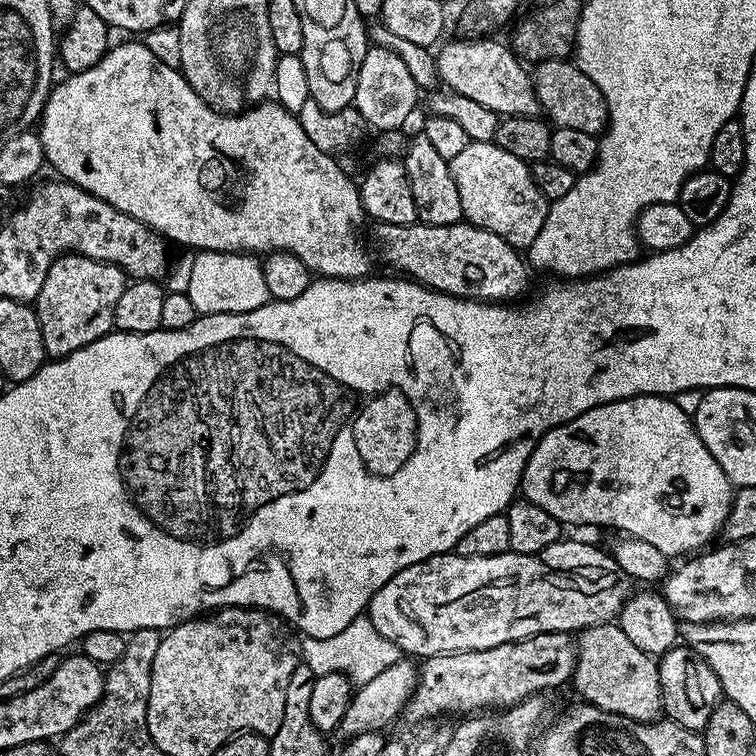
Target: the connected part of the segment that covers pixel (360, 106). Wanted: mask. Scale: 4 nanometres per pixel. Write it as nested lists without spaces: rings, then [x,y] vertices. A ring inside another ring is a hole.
[[[375,46],[369,47],[368,53],[366,54],[366,58],[362,58],[362,70],[358,70],[356,97],[354,101],[354,107],[361,112],[362,118],[365,119],[365,122],[369,129],[374,130],[374,128],[377,128],[378,130],[377,133],[380,134],[395,133],[397,130],[400,130],[400,127],[402,127],[403,124],[406,123],[407,120],[411,118],[412,111],[414,111],[416,108],[416,99],[419,98],[420,100],[421,96],[422,96],[422,91],[418,87],[418,85],[415,84],[413,75],[410,74],[410,70],[408,69],[408,67],[406,67],[406,62],[402,62],[402,58],[398,58],[398,54],[396,52],[391,52],[389,48],[378,48]]]

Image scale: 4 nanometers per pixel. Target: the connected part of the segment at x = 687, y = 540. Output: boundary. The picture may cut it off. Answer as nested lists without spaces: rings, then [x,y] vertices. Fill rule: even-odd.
[[[631,396],[591,408],[586,414],[551,428],[536,443],[524,467],[523,499],[554,514],[561,525],[605,524],[608,528],[621,528],[625,537],[650,542],[669,558],[684,558],[707,549],[728,523],[734,486],[722,466],[714,462],[714,454],[698,438],[693,417],[676,403],[666,396]]]

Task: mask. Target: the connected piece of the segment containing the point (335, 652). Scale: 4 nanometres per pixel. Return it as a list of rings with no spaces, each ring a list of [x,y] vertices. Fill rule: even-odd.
[[[367,615],[354,618],[346,630],[341,630],[338,634],[333,634],[331,638],[314,638],[304,636],[300,645],[302,662],[314,670],[316,677],[322,674],[342,674],[352,681],[353,685],[359,686],[370,682],[370,678],[382,674],[389,666],[394,666],[394,662],[402,659],[402,653],[390,638],[382,638],[378,630],[374,628],[374,622],[369,620]]]

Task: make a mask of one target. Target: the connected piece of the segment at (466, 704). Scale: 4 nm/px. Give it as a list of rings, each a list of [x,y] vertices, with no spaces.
[[[543,632],[531,636],[529,640],[506,642],[490,650],[470,650],[441,656],[427,657],[419,665],[416,689],[410,699],[406,716],[415,722],[432,722],[437,718],[459,717],[461,714],[479,714],[485,710],[499,710],[514,704],[521,704],[531,696],[547,693],[547,688],[560,688],[567,685],[576,669],[576,642],[566,632]]]

